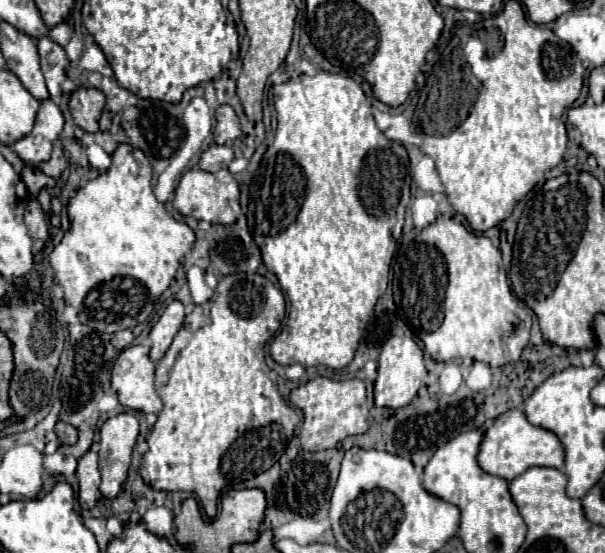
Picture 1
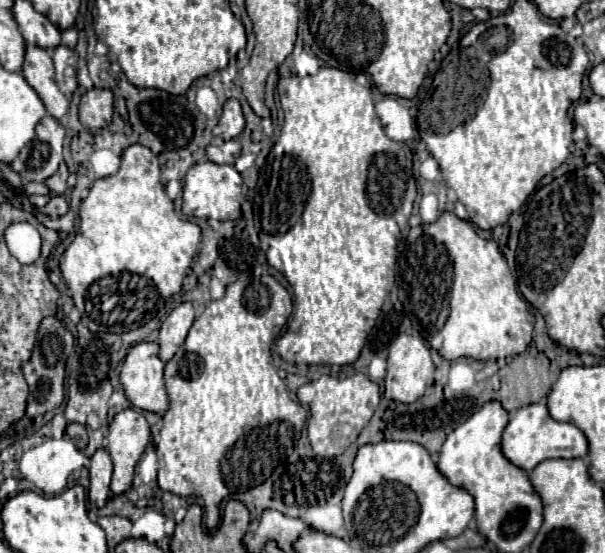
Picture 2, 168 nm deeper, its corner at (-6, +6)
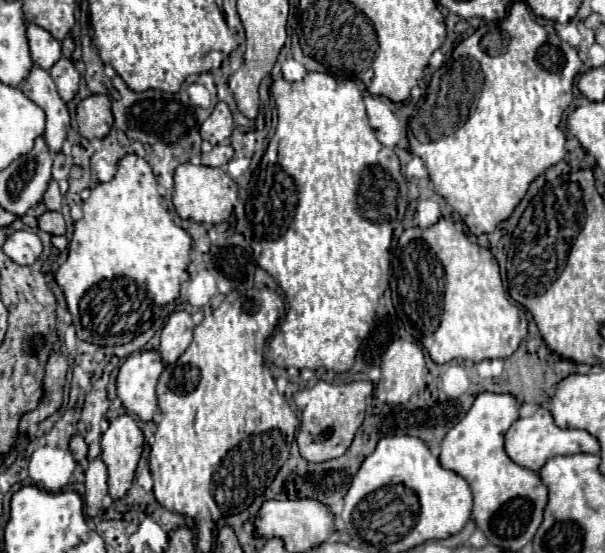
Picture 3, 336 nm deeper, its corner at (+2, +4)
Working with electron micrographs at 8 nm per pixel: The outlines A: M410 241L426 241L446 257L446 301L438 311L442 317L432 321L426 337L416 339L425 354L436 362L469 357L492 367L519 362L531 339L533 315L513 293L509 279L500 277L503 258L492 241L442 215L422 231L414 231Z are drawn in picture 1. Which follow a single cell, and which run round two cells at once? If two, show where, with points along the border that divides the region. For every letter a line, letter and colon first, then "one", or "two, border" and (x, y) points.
A: one

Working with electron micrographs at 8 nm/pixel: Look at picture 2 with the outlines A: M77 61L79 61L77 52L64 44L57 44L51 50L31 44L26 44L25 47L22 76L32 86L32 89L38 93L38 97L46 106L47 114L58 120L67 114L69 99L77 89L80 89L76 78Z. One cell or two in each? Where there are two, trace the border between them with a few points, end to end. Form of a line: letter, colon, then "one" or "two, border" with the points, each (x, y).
A: two, border (51, 50), (50, 56), (55, 83), (68, 99)

